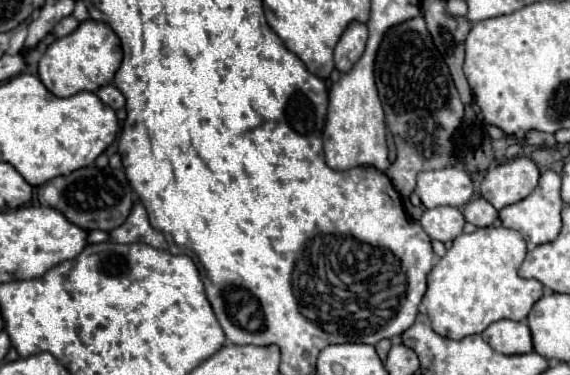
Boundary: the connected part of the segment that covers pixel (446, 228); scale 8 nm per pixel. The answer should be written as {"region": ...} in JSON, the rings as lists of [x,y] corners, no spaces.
{"region":[[[434,207],[422,213],[420,225],[430,239],[444,243],[444,241],[454,241],[462,233],[464,217],[456,207]]]}

